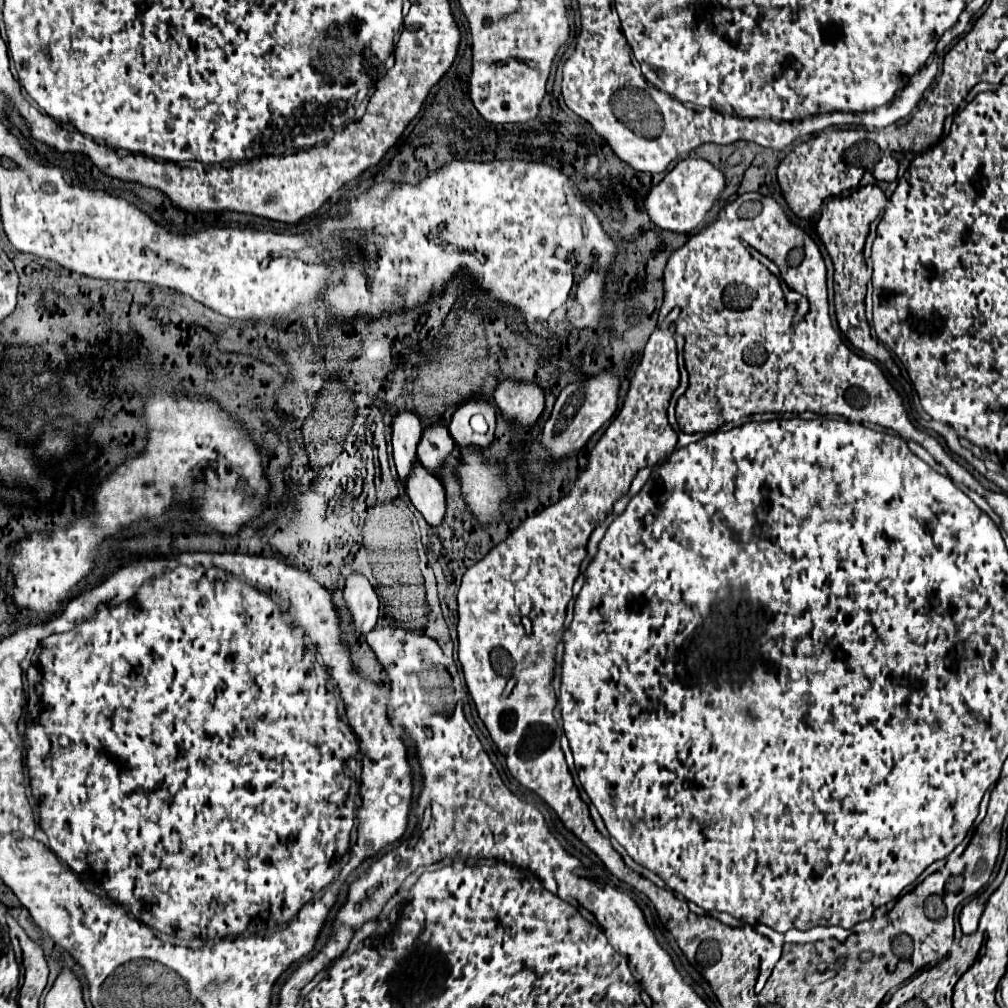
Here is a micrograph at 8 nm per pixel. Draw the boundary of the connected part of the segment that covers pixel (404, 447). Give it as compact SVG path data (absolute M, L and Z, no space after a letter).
M399 413L393 421L393 459L399 473L399 481L405 485L411 469L417 463L417 445L421 437L421 421L415 413Z

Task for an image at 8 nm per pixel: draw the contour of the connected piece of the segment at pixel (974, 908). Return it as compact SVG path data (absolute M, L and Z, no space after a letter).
M985 891L977 897L973 897L967 905L963 905L961 913L959 913L959 923L961 923L961 929L963 933L973 933L977 929L977 923L979 923L979 917L981 917L981 911L985 907L985 901L989 899L989 893L991 891Z

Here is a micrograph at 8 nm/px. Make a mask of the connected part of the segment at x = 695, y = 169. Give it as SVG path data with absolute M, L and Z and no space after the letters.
M687 157L679 161L675 169L669 171L665 179L651 189L651 193L645 199L645 209L657 227L677 231L677 233L691 233L693 229L705 223L707 213L721 197L723 189L725 189L723 171L719 171L715 165L711 165L705 159Z

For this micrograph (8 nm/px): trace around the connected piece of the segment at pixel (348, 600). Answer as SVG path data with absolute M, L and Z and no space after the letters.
M353 573L347 577L343 599L347 605L347 611L353 617L353 627L357 635L367 635L379 617L379 599L371 583L365 575Z

